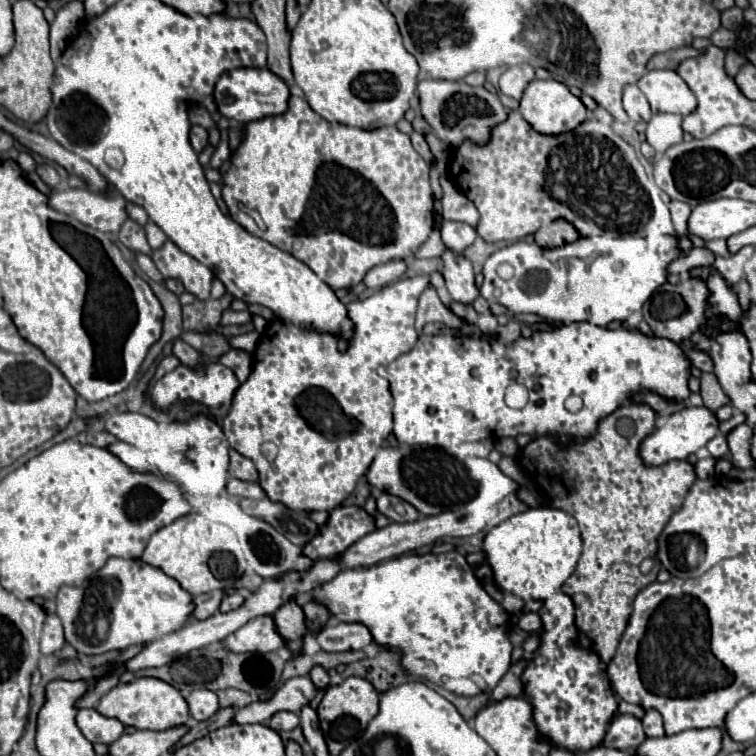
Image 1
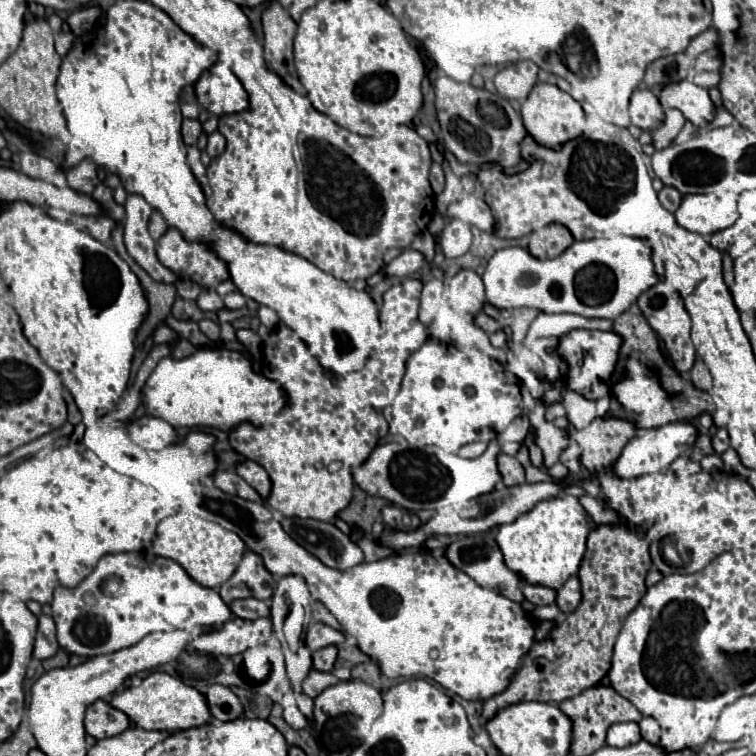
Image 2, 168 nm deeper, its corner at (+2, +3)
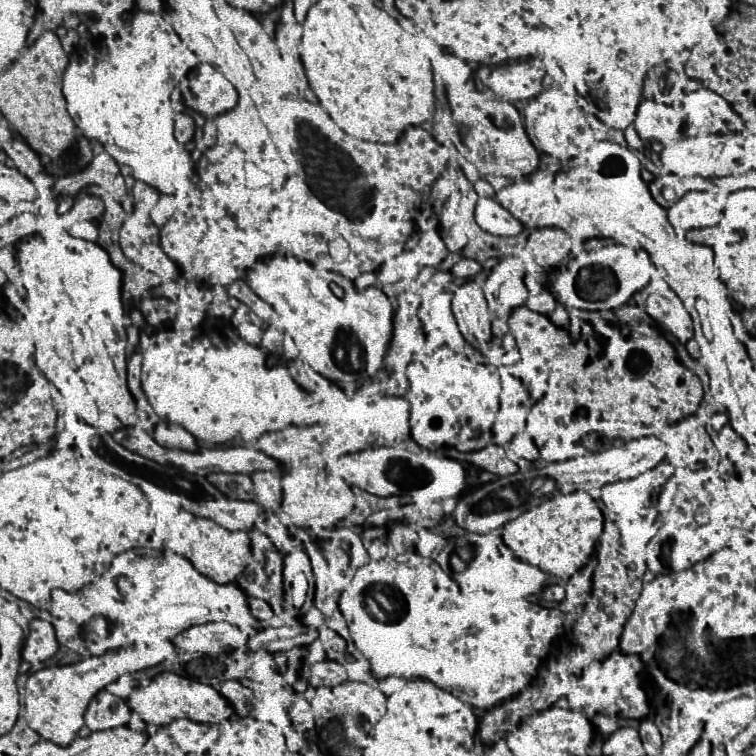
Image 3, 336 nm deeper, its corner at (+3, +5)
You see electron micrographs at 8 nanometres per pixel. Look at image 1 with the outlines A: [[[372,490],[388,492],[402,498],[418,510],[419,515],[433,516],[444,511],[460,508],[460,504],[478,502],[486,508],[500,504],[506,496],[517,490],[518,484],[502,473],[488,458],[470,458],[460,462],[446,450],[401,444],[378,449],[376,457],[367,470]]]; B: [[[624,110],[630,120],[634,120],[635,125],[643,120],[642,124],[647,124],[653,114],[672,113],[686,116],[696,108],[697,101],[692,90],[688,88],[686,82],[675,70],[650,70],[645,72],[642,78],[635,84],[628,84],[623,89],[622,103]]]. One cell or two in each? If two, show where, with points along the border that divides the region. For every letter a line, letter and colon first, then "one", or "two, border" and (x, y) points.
A: one
B: two, border (635, 84), (646, 98), (653, 113)

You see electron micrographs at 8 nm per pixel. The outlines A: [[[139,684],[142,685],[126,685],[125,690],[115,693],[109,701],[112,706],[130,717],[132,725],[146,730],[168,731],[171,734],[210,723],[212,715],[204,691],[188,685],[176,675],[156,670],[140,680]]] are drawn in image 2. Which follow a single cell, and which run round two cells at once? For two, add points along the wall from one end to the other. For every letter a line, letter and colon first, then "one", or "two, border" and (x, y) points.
A: one

